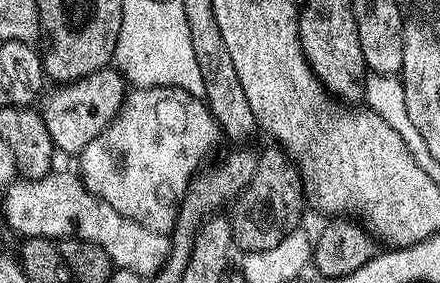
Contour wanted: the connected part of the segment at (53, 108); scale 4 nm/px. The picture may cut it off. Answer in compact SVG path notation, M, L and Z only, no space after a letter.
M107 67L104 71L94 72L80 80L74 80L71 84L65 84L56 87L55 92L48 91L42 104L45 111L45 119L47 121L47 129L49 130L49 138L53 138L56 149L60 153L72 152L78 154L82 152L85 146L89 146L89 142L93 142L93 138L97 138L97 134L101 134L106 130L115 120L115 116L119 112L119 108L123 105L122 96L125 92L125 84L122 72L116 70L114 67Z

